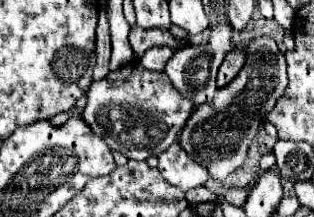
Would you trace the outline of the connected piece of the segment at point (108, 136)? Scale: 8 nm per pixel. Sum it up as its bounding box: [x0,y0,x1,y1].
[83,60,195,160]

